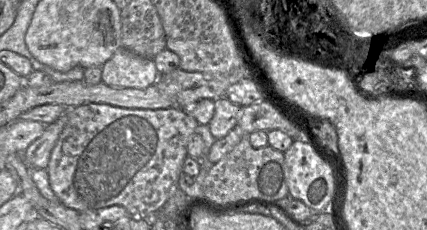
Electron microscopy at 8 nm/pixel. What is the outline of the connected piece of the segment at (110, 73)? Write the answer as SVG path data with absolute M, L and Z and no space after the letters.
M122 46L101 69L101 82L114 88L145 89L159 78L153 59L141 57Z

